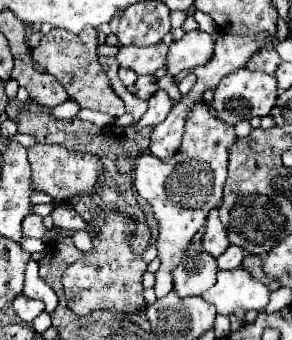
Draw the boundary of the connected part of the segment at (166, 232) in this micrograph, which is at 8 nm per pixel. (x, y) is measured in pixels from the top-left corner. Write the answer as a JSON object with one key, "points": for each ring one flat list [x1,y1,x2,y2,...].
{"points":[[200,101,194,105,186,121,186,131,178,155,174,155,166,163,156,159,154,155,142,155,136,161,136,191,150,203,154,219,158,221,156,251,160,259,160,269,156,271,154,283,158,299,172,291,170,271,180,263,188,243,204,225,208,211,218,207,222,201,222,187,228,169,228,147,234,143,234,139,234,127,210,115,208,105]]}

